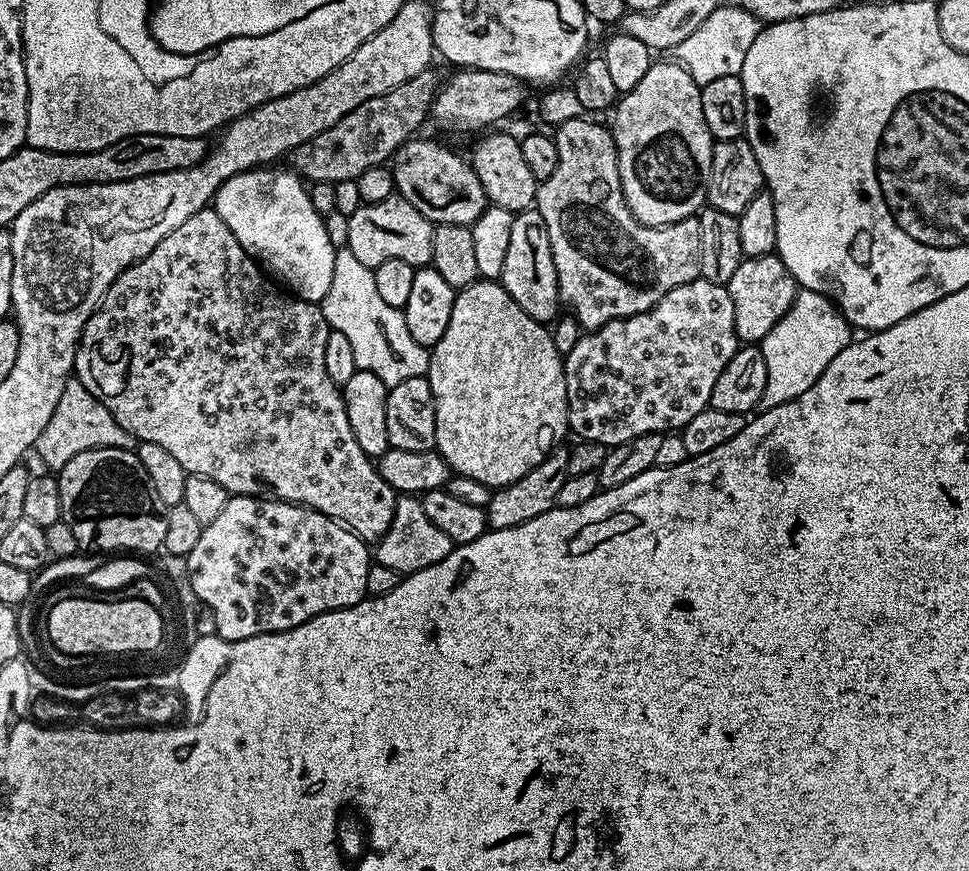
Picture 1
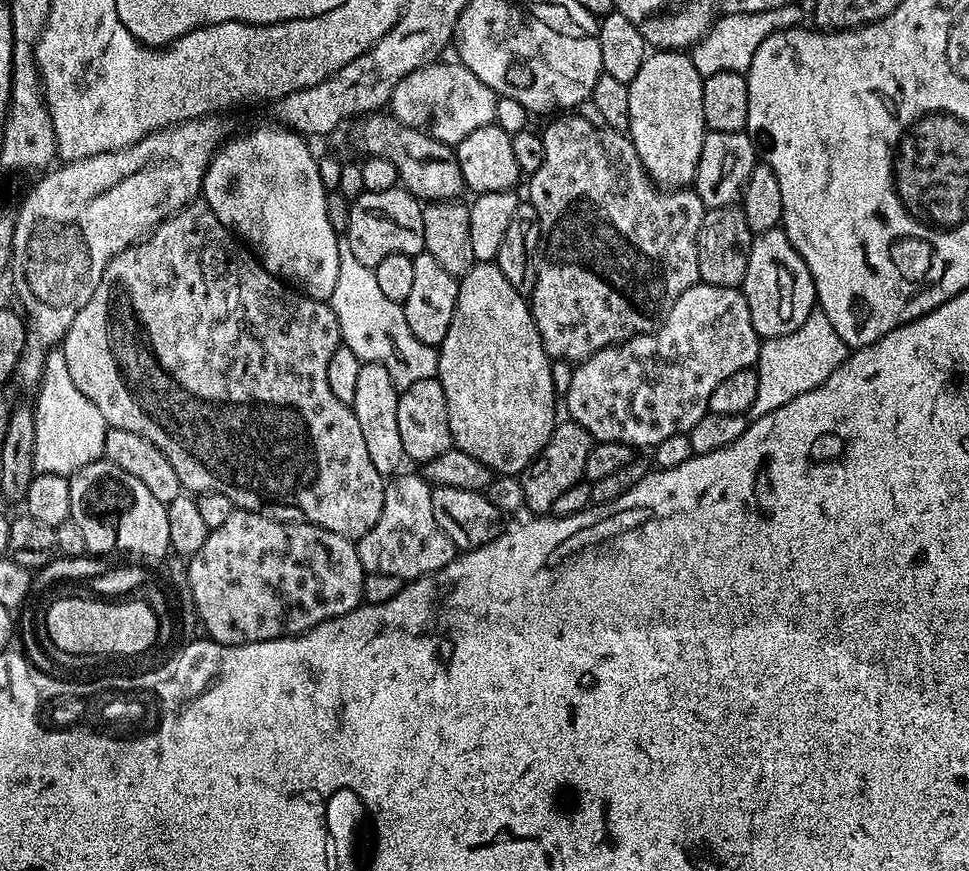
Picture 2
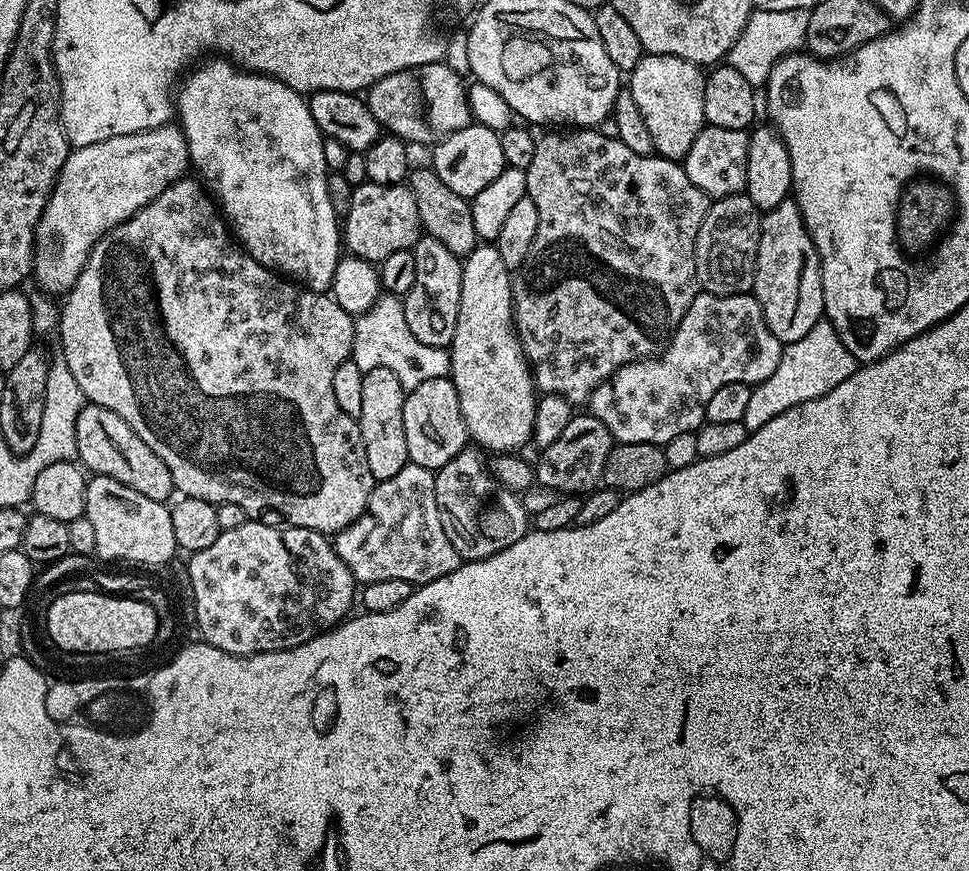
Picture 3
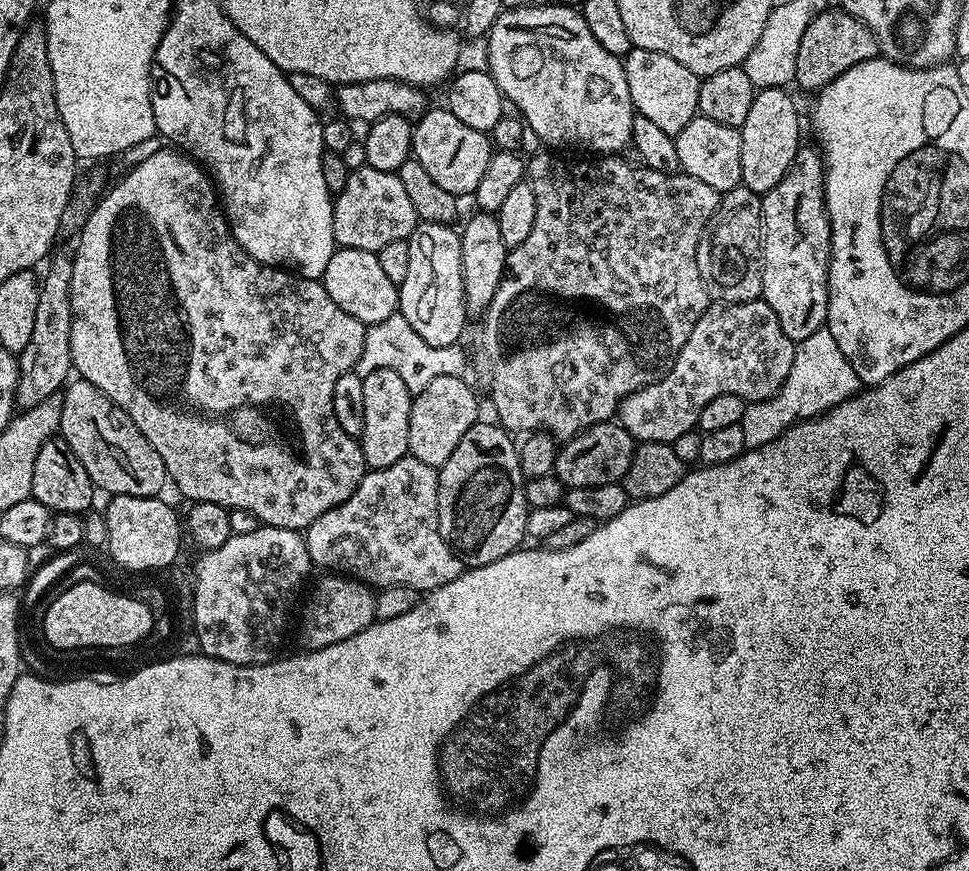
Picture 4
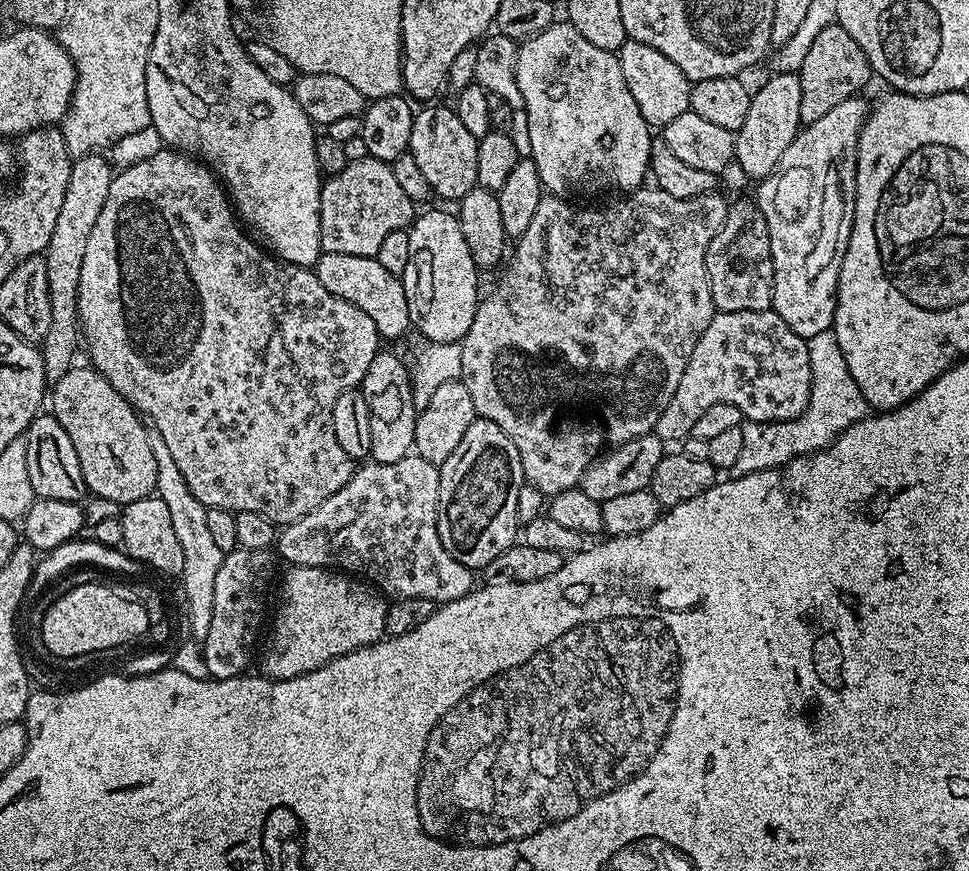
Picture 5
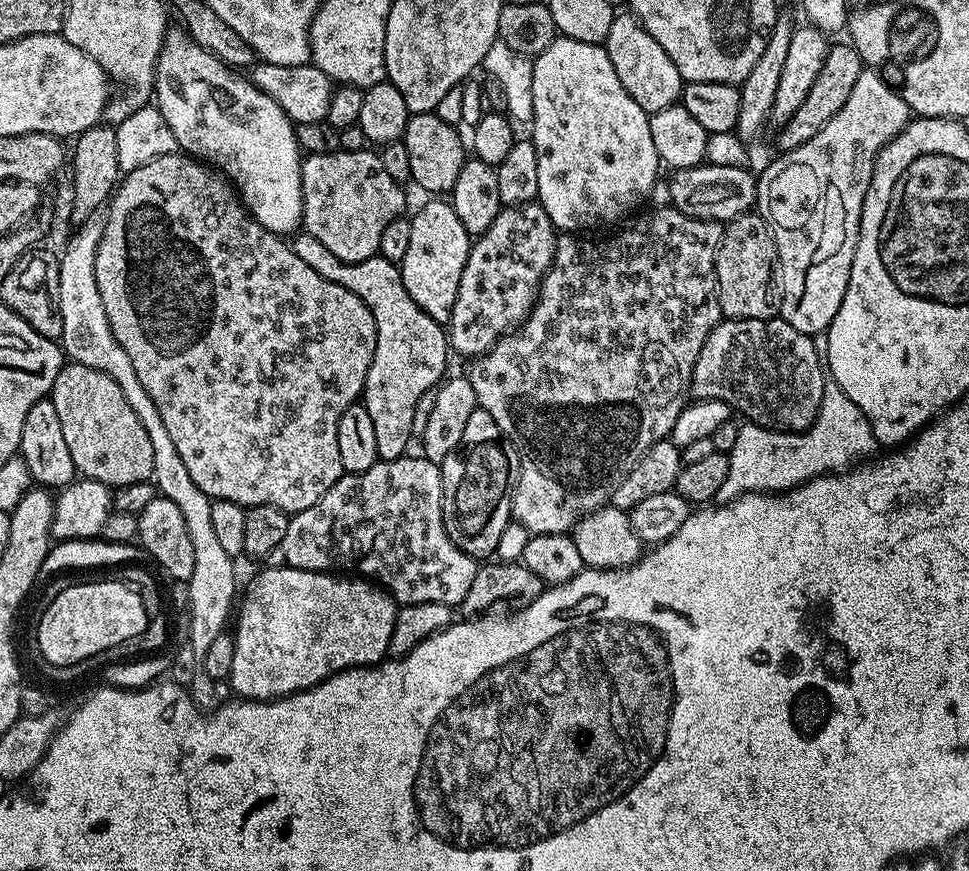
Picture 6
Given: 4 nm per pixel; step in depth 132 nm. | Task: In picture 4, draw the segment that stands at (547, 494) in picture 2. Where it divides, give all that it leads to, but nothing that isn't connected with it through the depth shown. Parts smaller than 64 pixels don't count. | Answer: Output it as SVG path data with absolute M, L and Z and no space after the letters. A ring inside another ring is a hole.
M618 422L595 424L579 432L575 438L567 441L556 453L554 474L564 483L565 489L578 486L606 486L619 484L636 453L637 441Z

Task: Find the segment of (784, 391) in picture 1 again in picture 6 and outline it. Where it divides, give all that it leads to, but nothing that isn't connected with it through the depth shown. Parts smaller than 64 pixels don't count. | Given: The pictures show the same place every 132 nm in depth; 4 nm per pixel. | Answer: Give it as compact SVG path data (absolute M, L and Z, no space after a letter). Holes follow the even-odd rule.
M828 382L824 385L820 413L816 416L811 428L803 434L778 432L770 428L761 428L760 425L751 422L740 424L738 439L734 442L734 450L728 452L730 470L726 474L726 482L722 482L722 487L718 489L716 500L720 502L736 500L740 496L745 496L747 492L783 494L790 488L797 488L807 480L814 479L815 476L835 474L859 465L865 458L871 457L873 455L871 452L877 451L877 448L878 445L866 414L862 414L862 410L858 410L858 406L854 406L854 402L850 402L850 398L846 398L846 394L842 394L839 386Z

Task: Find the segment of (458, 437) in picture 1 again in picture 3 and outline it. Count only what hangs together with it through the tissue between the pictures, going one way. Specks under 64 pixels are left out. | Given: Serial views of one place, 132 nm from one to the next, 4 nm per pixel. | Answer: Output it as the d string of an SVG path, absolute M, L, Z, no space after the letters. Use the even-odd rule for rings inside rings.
M480 242L477 243L475 250L469 256L463 257L462 267L460 269L460 301L458 302L458 322L454 330L454 338L450 345L452 357L450 358L450 366L452 371L450 378L454 382L454 390L458 390L458 402L462 402L462 418L466 422L466 430L468 431L471 443L479 446L481 449L489 448L492 454L512 454L524 443L532 440L532 431L534 430L535 410L538 399L538 389L535 380L532 378L532 370L528 360L524 356L524 351L520 346L520 340L516 337L516 326L512 322L512 278L513 273L506 266L506 262L502 262L502 254L498 254L495 243Z

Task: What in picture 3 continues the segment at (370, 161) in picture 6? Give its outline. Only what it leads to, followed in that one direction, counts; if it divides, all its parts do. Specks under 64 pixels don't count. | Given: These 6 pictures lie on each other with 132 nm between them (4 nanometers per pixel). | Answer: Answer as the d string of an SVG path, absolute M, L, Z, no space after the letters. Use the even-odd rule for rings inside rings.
M365 182L353 187L350 214L342 220L342 240L351 255L361 256L363 260L379 262L390 258L390 254L395 254L397 250L415 249L421 235L418 202L414 202L414 194L407 183L382 186Z

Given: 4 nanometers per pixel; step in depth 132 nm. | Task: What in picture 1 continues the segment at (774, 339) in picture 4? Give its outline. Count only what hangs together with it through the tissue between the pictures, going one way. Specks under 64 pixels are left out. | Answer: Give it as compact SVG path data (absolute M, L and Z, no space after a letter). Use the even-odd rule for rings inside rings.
M703 278L670 290L662 302L642 314L585 331L574 350L564 356L569 429L577 432L579 439L609 446L651 432L672 434L683 430L694 414L711 405L714 382L741 344L734 330L734 302L730 302L727 287Z

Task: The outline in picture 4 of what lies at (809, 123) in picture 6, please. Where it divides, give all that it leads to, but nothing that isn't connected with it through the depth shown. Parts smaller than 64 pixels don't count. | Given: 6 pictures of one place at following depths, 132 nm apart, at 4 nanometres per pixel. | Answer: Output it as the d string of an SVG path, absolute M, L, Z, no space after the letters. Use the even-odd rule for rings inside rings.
M829 6L810 26L806 26L806 34L802 34L802 42L798 45L798 66L796 67L795 87L805 88L809 94L815 94L834 78L846 74L850 66L858 66L858 62L875 60L880 56L880 47L874 34L858 18L854 18L839 6Z

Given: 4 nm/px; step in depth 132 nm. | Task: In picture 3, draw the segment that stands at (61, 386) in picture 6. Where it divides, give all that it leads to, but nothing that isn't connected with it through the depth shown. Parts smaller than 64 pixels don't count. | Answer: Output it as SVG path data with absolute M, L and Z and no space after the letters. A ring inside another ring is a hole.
M85 403L78 414L76 454L89 473L114 478L114 482L122 482L122 486L130 486L130 490L138 490L138 494L146 494L146 498L167 501L168 495L173 495L172 475L166 462L162 462L114 410L106 410L106 406Z

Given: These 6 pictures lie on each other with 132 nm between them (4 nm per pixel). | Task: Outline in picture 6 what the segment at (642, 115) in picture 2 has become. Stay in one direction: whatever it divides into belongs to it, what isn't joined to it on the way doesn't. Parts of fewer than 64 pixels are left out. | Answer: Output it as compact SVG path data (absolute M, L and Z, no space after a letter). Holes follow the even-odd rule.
M631 14L613 15L610 34L603 43L604 49L610 54L610 62L614 66L614 74L618 74L618 82L626 86L626 94L642 106L649 114L658 110L666 110L666 106L677 103L682 96L682 81L678 74L678 66L670 62L670 54L646 34L640 21Z

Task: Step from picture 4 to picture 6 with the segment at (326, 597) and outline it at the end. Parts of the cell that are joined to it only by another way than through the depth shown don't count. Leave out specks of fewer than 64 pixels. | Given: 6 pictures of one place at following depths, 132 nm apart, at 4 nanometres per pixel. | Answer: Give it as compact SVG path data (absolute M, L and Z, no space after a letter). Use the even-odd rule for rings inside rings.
M271 566L261 568L264 569L249 582L248 589L245 592L243 589L238 615L234 620L234 666L230 685L237 697L245 700L278 700L281 696L292 696L295 692L315 688L327 676L333 676L345 668L371 666L381 663L388 656L390 633L394 631L398 605L385 589L367 579L353 578L348 574Z

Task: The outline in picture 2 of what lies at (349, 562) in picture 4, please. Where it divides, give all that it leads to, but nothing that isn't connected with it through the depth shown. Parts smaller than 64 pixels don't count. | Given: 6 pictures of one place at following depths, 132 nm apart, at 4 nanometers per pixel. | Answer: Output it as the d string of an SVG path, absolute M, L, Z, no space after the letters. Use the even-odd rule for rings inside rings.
M407 472L397 474L385 483L382 514L378 522L355 541L355 546L365 573L394 574L394 578L411 582L432 572L441 572L456 559L458 549L434 519L432 485L423 475Z

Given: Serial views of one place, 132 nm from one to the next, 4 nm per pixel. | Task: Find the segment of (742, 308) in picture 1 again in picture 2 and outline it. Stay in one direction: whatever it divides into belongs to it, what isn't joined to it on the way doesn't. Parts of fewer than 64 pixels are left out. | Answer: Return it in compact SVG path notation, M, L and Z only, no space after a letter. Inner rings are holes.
M780 226L759 233L753 239L742 291L746 306L750 306L750 322L761 338L798 330L798 326L802 326L817 307L814 278L806 262L802 262L802 254L790 246L790 238L786 238Z

